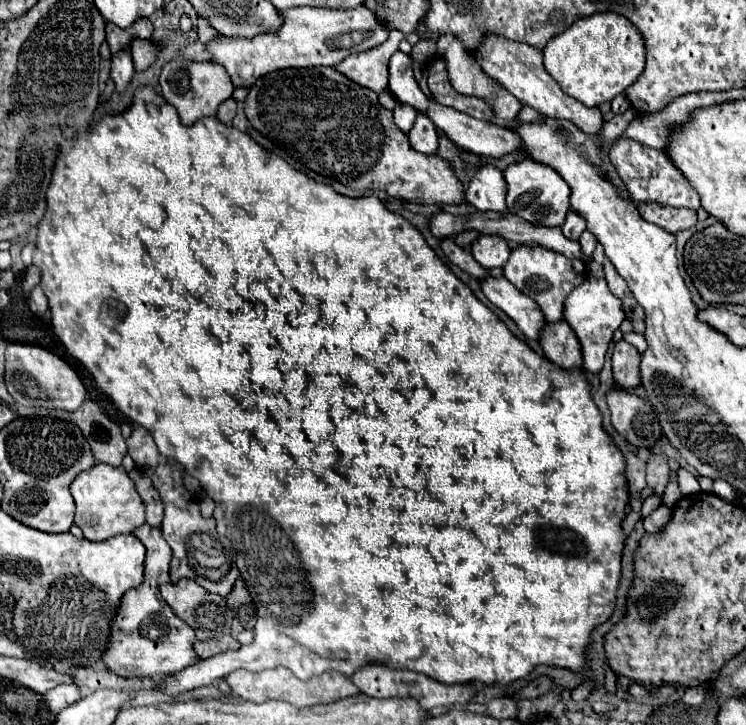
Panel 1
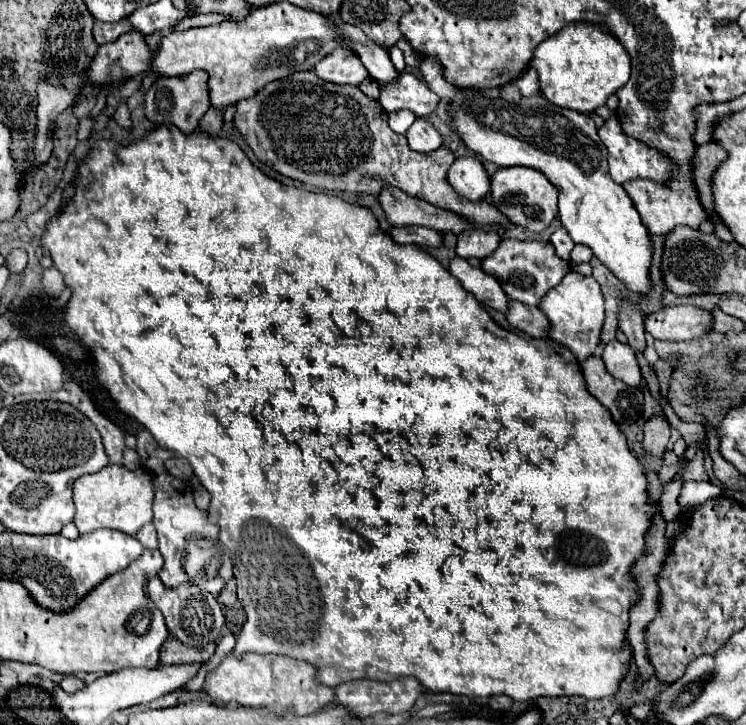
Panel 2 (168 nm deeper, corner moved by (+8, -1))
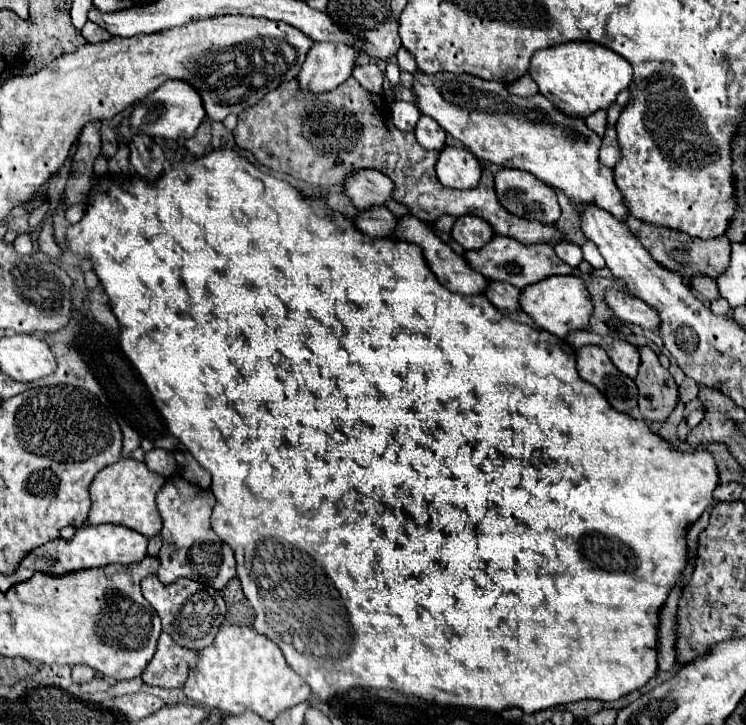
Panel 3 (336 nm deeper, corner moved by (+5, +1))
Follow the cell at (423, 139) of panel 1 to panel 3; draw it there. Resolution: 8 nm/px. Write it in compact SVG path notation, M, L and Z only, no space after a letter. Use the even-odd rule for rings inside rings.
M421 116L415 126L415 136L419 144L427 150L441 150L445 146L445 130L439 126L437 120L431 120L427 116Z

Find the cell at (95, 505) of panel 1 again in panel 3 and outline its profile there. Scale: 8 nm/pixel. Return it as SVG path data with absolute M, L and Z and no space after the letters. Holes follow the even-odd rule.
M123 458L117 464L103 468L91 484L93 506L89 512L89 524L103 524L103 522L123 524L127 528L141 532L147 538L157 536L161 532L163 520L157 512L155 496L163 488L163 484L165 484L165 476L151 472L145 466L145 462L133 458Z

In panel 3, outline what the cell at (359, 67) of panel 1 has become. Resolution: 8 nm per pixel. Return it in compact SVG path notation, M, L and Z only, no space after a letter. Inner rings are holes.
M313 42L297 76L299 88L307 92L329 92L343 84L355 66L357 52L347 44Z

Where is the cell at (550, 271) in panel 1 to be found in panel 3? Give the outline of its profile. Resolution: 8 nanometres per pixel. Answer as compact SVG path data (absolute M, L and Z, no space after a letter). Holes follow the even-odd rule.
M495 234L493 240L489 244L485 244L483 248L465 250L463 258L475 272L483 274L487 280L503 280L503 282L509 282L509 284L517 286L519 290L525 288L525 284L539 282L539 280L543 280L547 276L569 274L571 272L571 268L567 268L567 264L563 264L563 260L559 260L555 256L551 244L523 246L517 240L507 238L507 236L499 236L499 234Z

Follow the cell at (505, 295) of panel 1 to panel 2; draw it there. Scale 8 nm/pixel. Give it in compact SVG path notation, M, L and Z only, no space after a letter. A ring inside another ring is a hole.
M456 256L450 262L450 274L456 276L460 280L460 284L470 294L474 294L474 298L478 302L482 302L502 314L508 314L510 298L500 288L500 282L496 278L492 278L490 274L486 274L482 268L474 268L464 258Z

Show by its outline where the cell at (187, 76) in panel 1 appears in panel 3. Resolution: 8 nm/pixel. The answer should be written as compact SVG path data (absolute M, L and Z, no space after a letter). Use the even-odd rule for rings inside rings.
M167 80L145 100L133 106L133 114L129 122L131 122L131 132L135 134L145 134L151 138L157 136L167 140L185 140L197 132L203 118L205 118L203 102L199 100L199 94L195 92L195 88L183 84L183 80Z

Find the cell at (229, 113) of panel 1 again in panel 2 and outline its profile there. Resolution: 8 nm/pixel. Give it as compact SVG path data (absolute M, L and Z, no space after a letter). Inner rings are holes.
M210 108L206 114L204 114L204 118L200 120L200 128L204 130L204 132L208 132L208 134L212 134L212 136L218 136L220 134L220 128L222 128L222 110L218 112L216 108Z

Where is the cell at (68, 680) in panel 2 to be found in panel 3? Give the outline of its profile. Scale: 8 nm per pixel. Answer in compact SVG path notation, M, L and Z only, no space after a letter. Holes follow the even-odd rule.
M83 664L73 666L73 682L83 684L83 682L89 682L89 680L93 680L93 678L95 678L95 670L93 670L93 668L83 666Z

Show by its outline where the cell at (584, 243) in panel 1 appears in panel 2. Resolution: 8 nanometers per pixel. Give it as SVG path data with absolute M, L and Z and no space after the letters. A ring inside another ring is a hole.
M576 244L572 254L570 254L570 260L572 264L582 264L582 262L590 262L592 258L592 248L590 246L584 246L584 244Z

